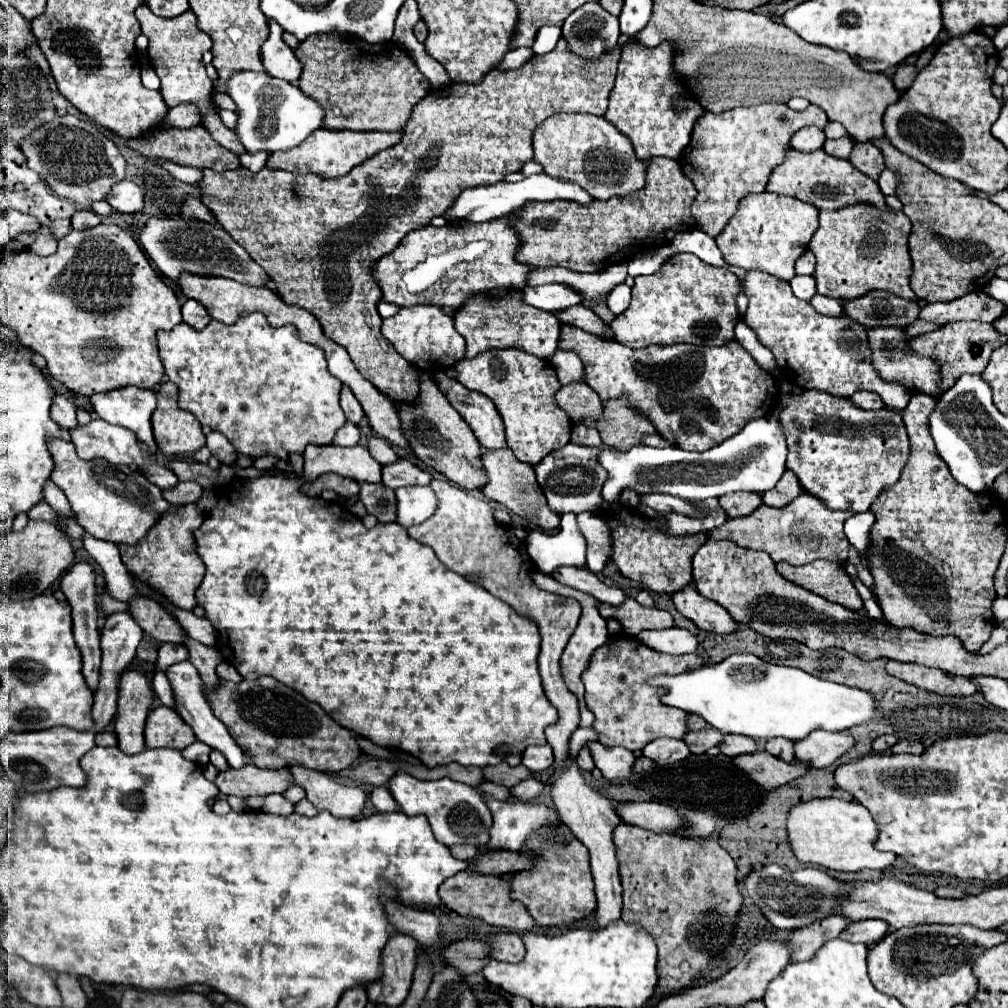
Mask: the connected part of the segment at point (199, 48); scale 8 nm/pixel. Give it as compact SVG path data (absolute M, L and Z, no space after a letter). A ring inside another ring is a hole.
M145 4L139 6L135 10L135 14L137 14L137 20L141 22L143 34L149 38L147 54L151 58L153 70L161 78L161 90L159 92L161 92L165 104L169 108L173 108L177 104L183 104L183 102L197 104L201 108L201 114L203 114L203 126L211 132L211 136L221 146L225 146L227 150L231 150L231 152L235 152L239 156L245 154L243 144L239 142L237 134L233 130L229 130L227 126L223 126L219 114L215 110L211 110L211 106L209 106L213 82L211 82L211 78L205 72L201 56L207 50L211 50L211 38L207 34L203 34L203 30L199 30L195 14L191 10L187 10L185 14L177 16L177 18L161 18L161 16L155 16Z

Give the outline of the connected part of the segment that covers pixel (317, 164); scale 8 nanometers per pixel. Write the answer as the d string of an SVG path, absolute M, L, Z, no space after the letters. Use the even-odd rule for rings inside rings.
M319 128L313 134L309 134L299 146L287 150L287 152L279 152L279 154L271 154L267 160L267 168L269 170L289 170L289 172L299 172L299 174L319 174L323 178L337 178L337 176L345 176L351 172L351 168L359 166L361 162L365 162L367 158L371 158L373 154L395 146L401 140L403 130L395 130L393 134L385 134L385 132L351 132L351 130L327 130L327 128Z

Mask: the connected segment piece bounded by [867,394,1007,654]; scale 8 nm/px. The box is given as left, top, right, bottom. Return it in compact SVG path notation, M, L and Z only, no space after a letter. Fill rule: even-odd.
M913 394L911 402L905 408L903 422L911 440L911 456L901 472L899 482L895 482L891 490L883 490L883 494L879 494L879 498L871 504L871 512L877 516L877 522L871 532L871 550L867 564L875 578L879 606L889 624L895 628L913 628L921 634L931 636L957 636L963 642L965 650L975 654L989 640L995 628L995 618L991 612L991 604L997 596L993 588L993 574L1005 548L1007 510L995 494L973 494L965 486L959 486L955 478L951 478L951 472L947 470L947 464L937 456L933 438L929 434L929 414L933 408L935 398L929 394Z

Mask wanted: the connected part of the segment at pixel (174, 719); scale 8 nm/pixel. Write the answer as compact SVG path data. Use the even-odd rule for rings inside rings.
M159 706L149 714L147 726L145 726L145 746L147 748L183 750L195 740L197 738L191 726L187 726L173 708Z

